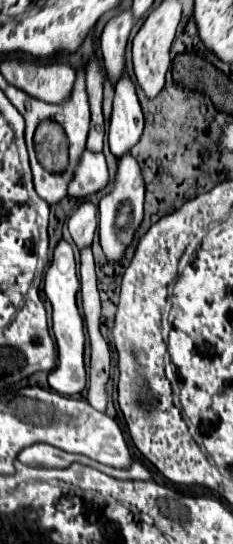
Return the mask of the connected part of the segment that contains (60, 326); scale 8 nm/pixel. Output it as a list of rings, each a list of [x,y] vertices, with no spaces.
[[[60,240],[54,248],[52,262],[46,270],[44,276],[44,292],[46,298],[50,300],[54,314],[52,314],[52,330],[56,336],[56,346],[58,346],[58,364],[56,368],[48,374],[48,384],[52,390],[58,394],[78,394],[86,386],[86,370],[84,370],[84,322],[82,316],[76,308],[76,292],[80,290],[80,282],[76,278],[76,262],[74,262],[74,252],[72,246],[66,240]]]

